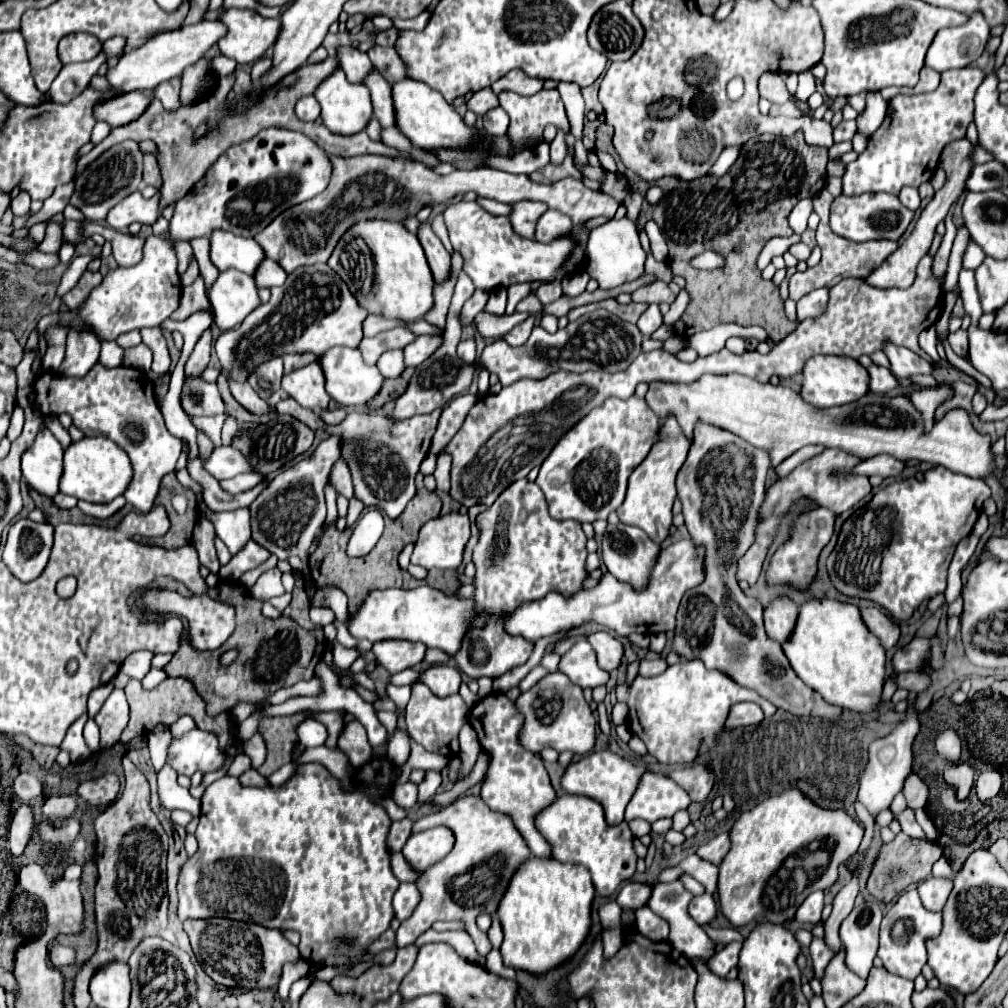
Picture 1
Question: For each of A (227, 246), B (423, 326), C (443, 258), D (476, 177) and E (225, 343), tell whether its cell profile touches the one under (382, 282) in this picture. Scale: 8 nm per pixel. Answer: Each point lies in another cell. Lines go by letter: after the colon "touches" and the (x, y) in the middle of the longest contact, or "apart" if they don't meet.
A: apart
B: touches (417, 321)
C: touches (426, 258)
D: touches (356, 223)
E: touches (348, 288)

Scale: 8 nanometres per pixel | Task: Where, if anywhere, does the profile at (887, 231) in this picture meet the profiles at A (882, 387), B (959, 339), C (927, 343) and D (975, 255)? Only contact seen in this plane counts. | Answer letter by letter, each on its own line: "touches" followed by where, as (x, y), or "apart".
A: apart
B: apart
C: apart
D: apart

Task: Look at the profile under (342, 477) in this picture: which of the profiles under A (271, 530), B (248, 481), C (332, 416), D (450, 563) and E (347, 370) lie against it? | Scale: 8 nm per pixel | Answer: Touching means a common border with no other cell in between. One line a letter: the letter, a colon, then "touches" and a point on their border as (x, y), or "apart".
A: touches (331, 468)
B: apart
C: apart
D: apart
E: apart

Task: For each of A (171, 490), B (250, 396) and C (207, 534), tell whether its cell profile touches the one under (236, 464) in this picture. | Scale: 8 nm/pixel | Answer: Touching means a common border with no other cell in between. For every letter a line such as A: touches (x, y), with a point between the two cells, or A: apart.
A: apart
B: apart
C: apart

